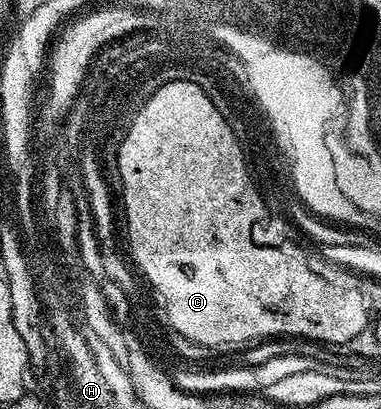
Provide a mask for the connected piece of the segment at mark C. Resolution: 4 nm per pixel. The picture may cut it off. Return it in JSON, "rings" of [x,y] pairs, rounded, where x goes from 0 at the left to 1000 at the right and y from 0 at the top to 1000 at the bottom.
{"rings":[[[459,193],[415,210],[375,257],[362,264],[341,315],[323,330],[304,372],[310,389],[310,433],[320,440],[320,501],[331,509],[331,560],[341,567],[341,619],[362,645],[360,665],[391,692],[415,697],[420,733],[438,765],[438,790],[454,812],[467,814],[501,839],[538,844],[625,844],[675,836],[680,829],[714,824],[808,824],[843,834],[869,848],[890,848],[906,834],[929,834],[955,790],[955,756],[919,721],[871,711],[840,685],[822,680],[780,633],[727,628],[696,611],[693,604],[661,604],[651,587],[651,553],[672,538],[675,479],[680,455],[661,440],[651,421],[651,394],[635,379],[635,364],[622,350],[622,335],[588,291],[588,281],[559,257],[556,242],[528,220],[504,193]]]}

